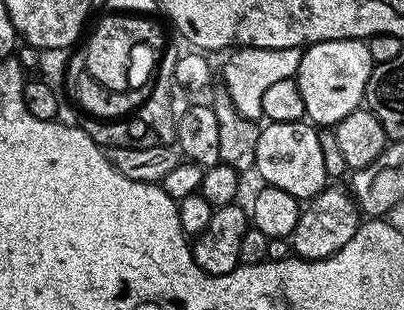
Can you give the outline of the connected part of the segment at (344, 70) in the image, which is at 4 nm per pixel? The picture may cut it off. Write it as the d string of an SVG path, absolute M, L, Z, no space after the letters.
M322 41L303 49L301 67L297 67L294 80L305 103L305 117L316 127L333 127L345 115L364 104L373 62L367 41Z

